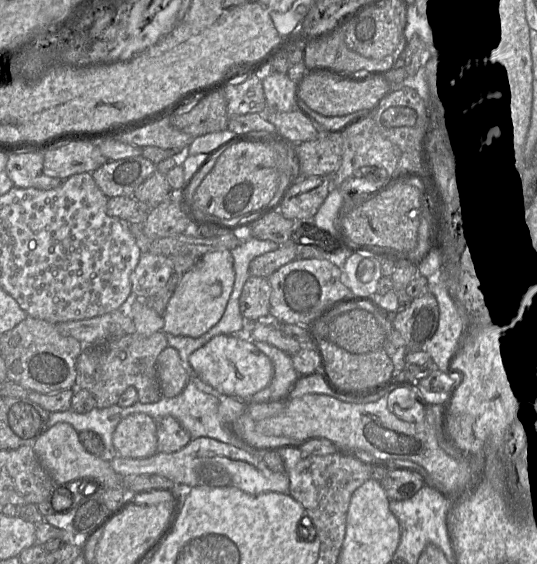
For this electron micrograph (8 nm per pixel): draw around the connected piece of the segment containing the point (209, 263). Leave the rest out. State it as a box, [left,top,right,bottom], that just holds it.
[164,249,235,338]

